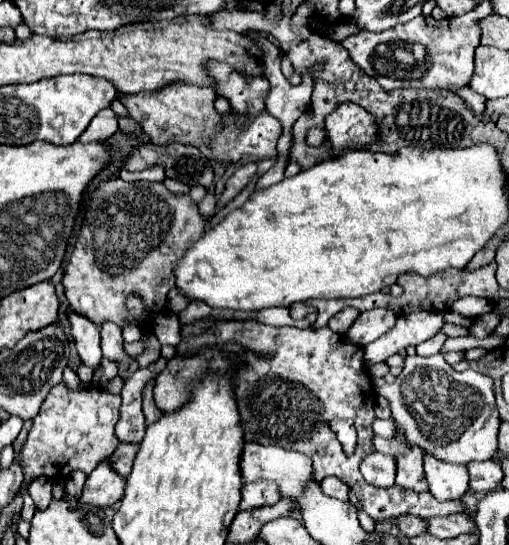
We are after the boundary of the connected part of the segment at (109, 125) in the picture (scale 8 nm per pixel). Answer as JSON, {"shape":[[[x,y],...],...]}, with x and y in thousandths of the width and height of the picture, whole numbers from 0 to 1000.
{"shape":[[[208,198],[204,206],[193,206],[185,213],[185,220],[177,224],[177,231],[169,235],[169,242],[153,253],[153,261],[204,261],[212,253],[220,253],[232,242],[232,217],[228,209]]]}

